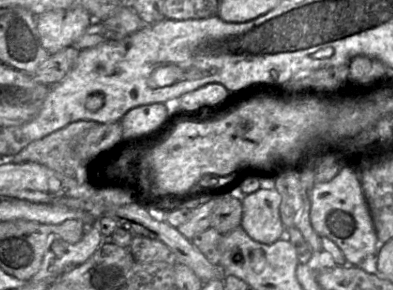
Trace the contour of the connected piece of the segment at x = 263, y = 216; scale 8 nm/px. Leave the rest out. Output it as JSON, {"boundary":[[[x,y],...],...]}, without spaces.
{"boundary":[[[259,189],[241,197],[241,227],[256,242],[272,244],[286,237],[280,212],[280,195],[275,189]]]}

